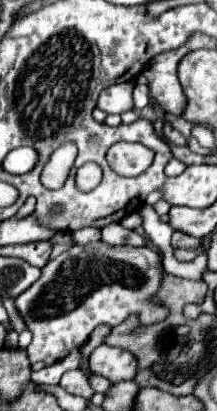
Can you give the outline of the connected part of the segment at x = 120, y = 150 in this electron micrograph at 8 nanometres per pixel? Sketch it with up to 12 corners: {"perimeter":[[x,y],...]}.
{"perimeter":[[118,142],[106,160],[120,176],[138,176],[154,160],[144,144]]}

